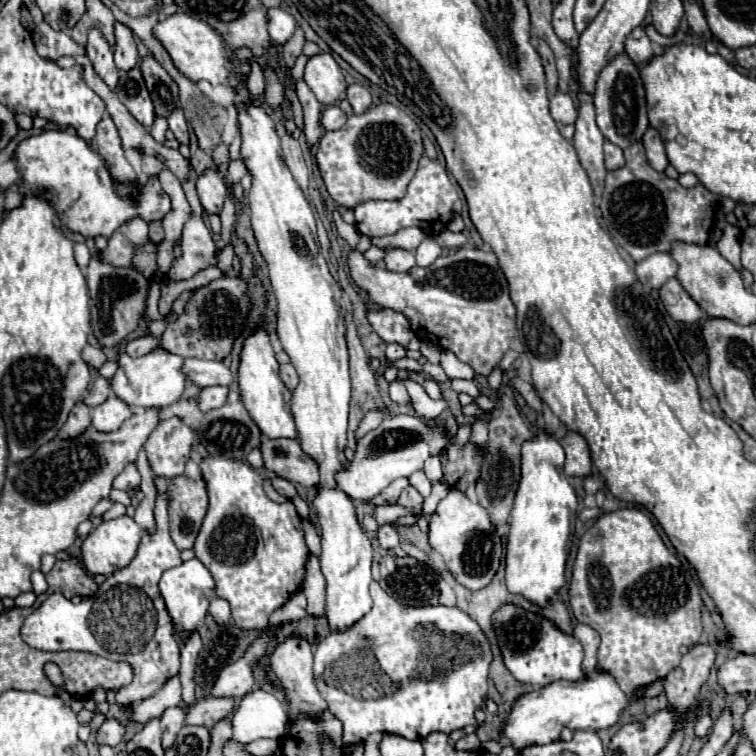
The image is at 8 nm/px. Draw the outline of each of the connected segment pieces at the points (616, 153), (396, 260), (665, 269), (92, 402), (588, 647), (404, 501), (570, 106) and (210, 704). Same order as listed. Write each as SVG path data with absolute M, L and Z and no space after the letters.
M608 140L604 142L604 154L606 154L606 170L618 170L618 168L624 166L622 150Z
M390 248L386 250L386 268L392 272L408 272L416 266L414 262L414 254L408 250L398 250L398 248Z
M652 254L648 258L644 258L640 264L636 264L636 276L640 280L640 284L644 284L644 288L648 290L660 290L660 286L674 278L678 270L678 264L666 254Z
M98 376L96 382L94 382L94 386L92 386L92 390L90 390L90 394L88 394L88 398L86 398L84 402L86 402L88 406L98 406L98 404L102 404L102 402L108 398L110 392L112 392L110 380Z
M576 624L574 636L584 646L584 672L592 674L596 670L596 650L600 646L600 634L586 624Z
M406 486L398 498L398 504L404 508L410 508L415 515L422 514L422 502L424 498L418 494L418 490L414 486Z
M556 94L550 98L550 112L558 124L574 124L576 122L576 108L574 100L568 94Z
M206 698L206 700L196 702L188 708L186 724L210 728L214 722L228 718L232 712L234 712L234 700L232 698Z

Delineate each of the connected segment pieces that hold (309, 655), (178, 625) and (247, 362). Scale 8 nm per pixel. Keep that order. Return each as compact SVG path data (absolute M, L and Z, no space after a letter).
M292 634L288 638L284 638L282 642L276 644L274 652L270 654L270 668L276 672L278 680L282 682L282 686L286 688L290 700L292 700L292 712L310 712L310 714L316 714L316 712L322 712L326 708L326 702L324 698L320 696L320 692L316 690L316 684L314 684L314 674L312 674L312 658L314 658L314 652L312 652L312 646L308 644L306 638L298 636L298 634Z
M192 558L188 562L182 562L182 566L178 568L170 568L162 574L162 580L160 580L160 592L162 592L162 598L166 602L166 608L168 608L168 614L172 618L172 624L174 624L174 632L180 636L180 638L186 638L190 636L192 632L196 632L202 622L204 622L204 616L208 612L208 602L210 598L214 596L214 578L212 574L208 572L208 568L198 560L198 558Z
M256 330L250 338L246 338L242 354L240 354L240 370L238 370L238 386L244 406L248 408L252 420L258 424L260 432L268 438L298 438L298 430L294 424L294 416L290 410L292 392L280 380L278 362L274 358L274 350L270 346L270 336L264 330Z

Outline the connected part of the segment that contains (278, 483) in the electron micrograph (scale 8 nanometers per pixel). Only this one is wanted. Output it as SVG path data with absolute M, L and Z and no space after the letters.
M274 476L274 478L272 478L272 486L274 486L276 492L280 492L280 494L286 496L286 498L292 498L292 496L296 494L296 488L294 488L288 480L284 480L284 478L280 478L280 476Z

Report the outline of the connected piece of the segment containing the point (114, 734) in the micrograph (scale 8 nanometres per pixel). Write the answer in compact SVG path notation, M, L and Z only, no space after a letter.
M106 718L106 722L98 728L98 734L96 734L96 744L98 746L120 746L122 738L126 734L126 726L120 724L116 718Z

